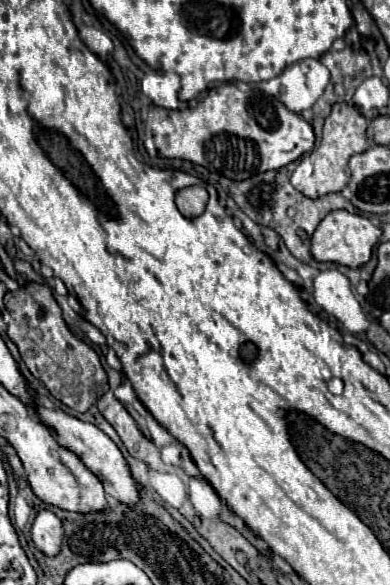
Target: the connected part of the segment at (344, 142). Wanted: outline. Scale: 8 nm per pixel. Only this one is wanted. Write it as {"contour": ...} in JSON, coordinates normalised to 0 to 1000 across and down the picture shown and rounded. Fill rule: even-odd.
{"contour":[[[856,176],[851,190],[831,210],[831,231],[826,231],[821,251],[795,258],[769,275],[769,282],[759,285],[759,292],[744,303],[749,316],[795,340],[810,340],[810,337],[846,330],[874,330],[882,316],[897,306],[892,272],[913,262],[933,262],[949,251],[944,234],[938,234],[938,221],[944,221],[944,203],[908,179]]]}

